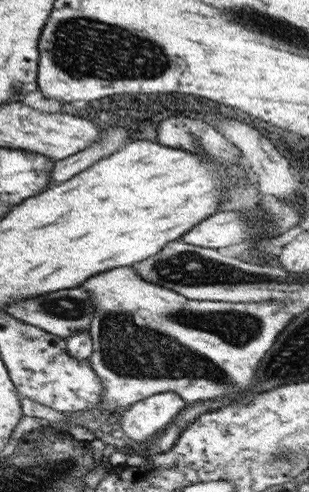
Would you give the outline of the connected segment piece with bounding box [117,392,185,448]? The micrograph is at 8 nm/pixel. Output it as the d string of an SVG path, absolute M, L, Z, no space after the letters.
M174 392L153 394L119 413L121 419L117 421L117 426L122 429L124 438L133 440L138 448L143 448L146 440L171 422L184 406L184 400Z

